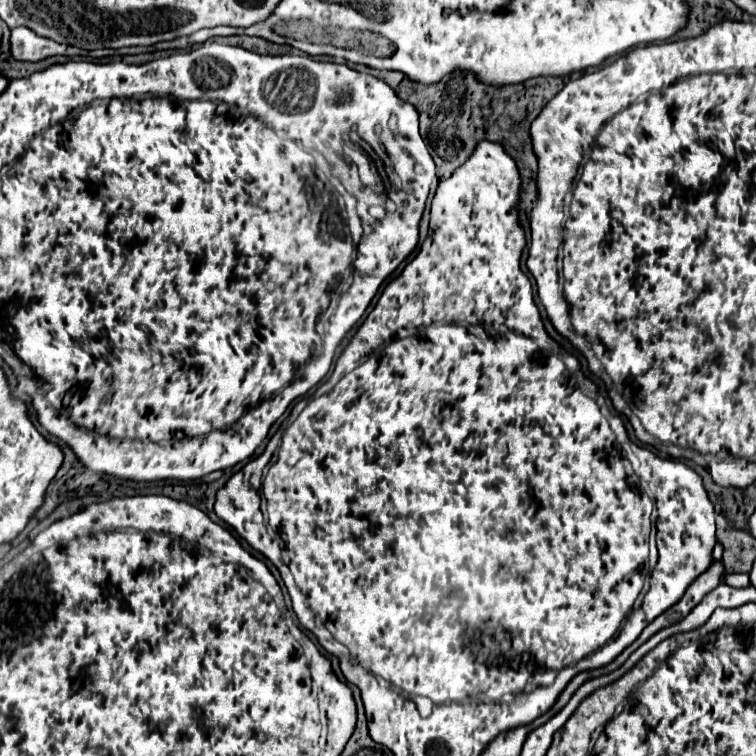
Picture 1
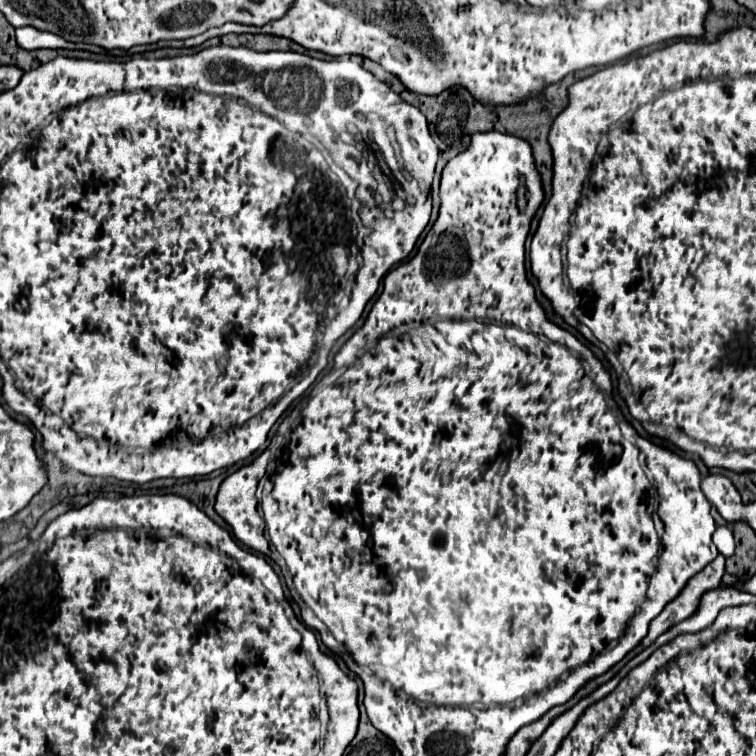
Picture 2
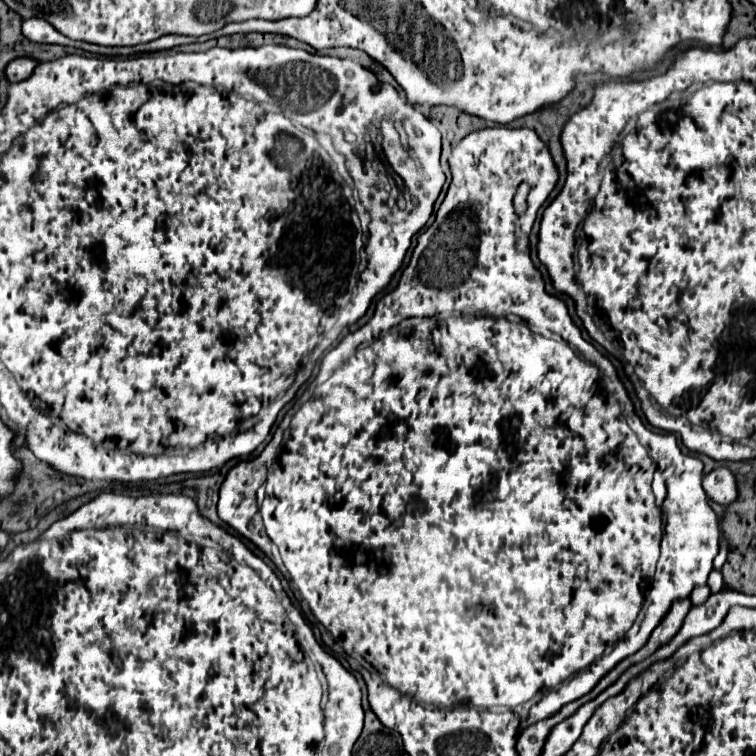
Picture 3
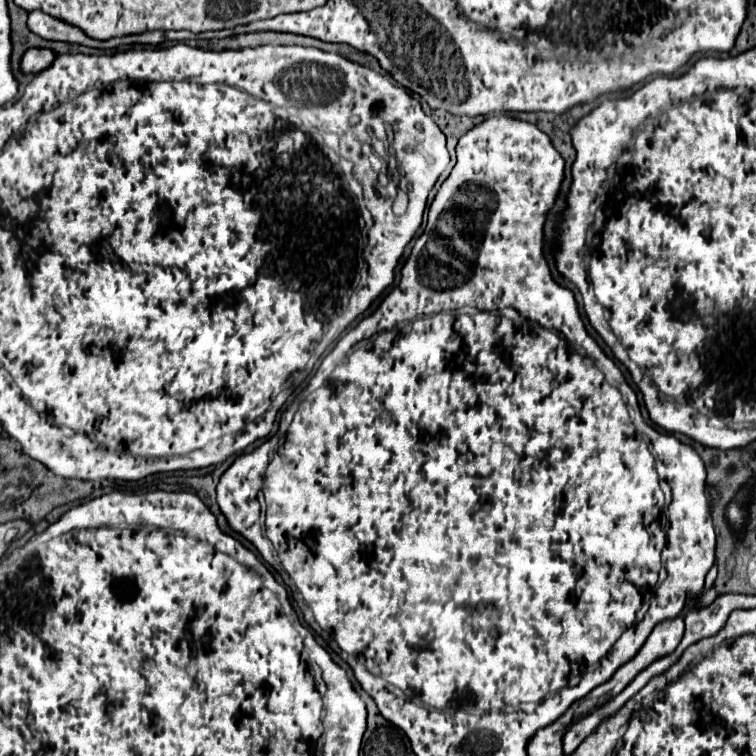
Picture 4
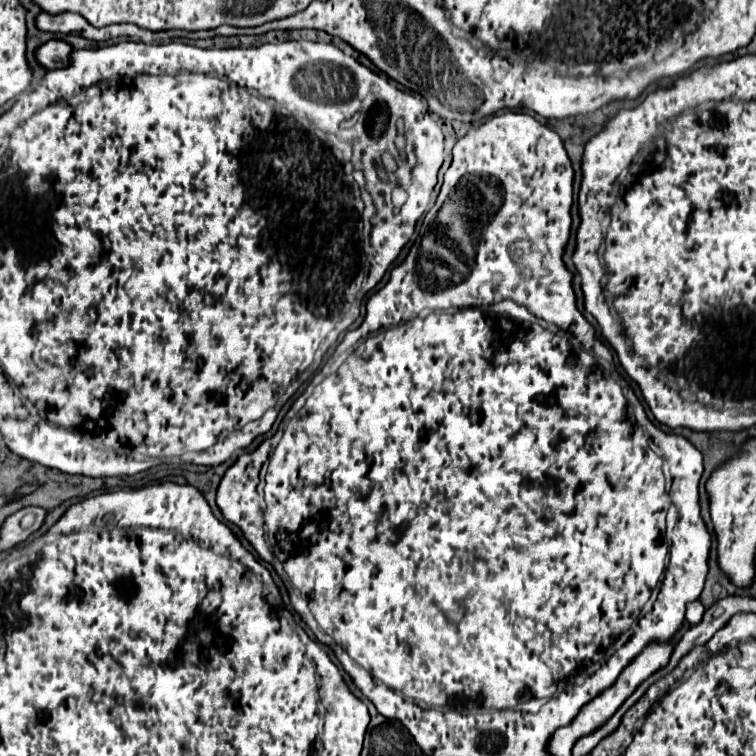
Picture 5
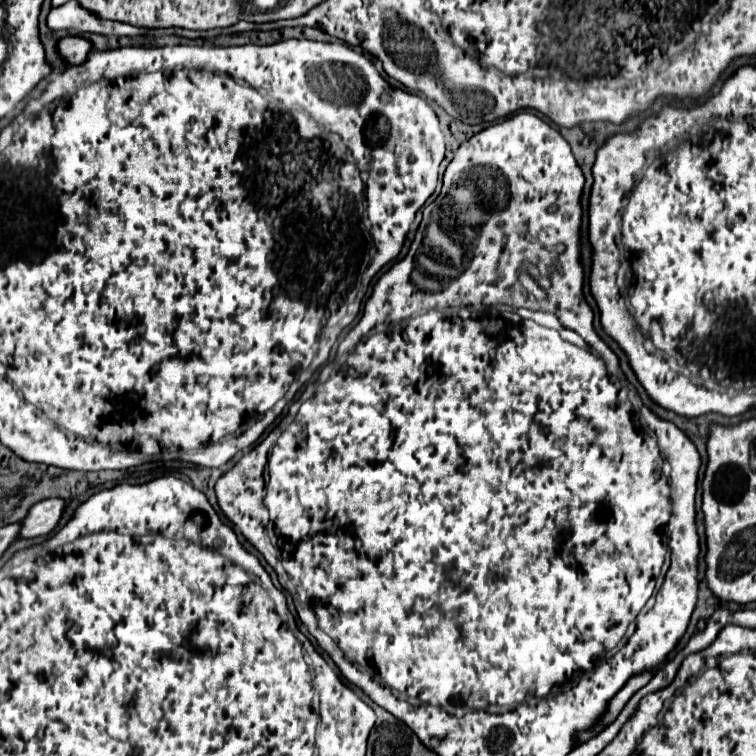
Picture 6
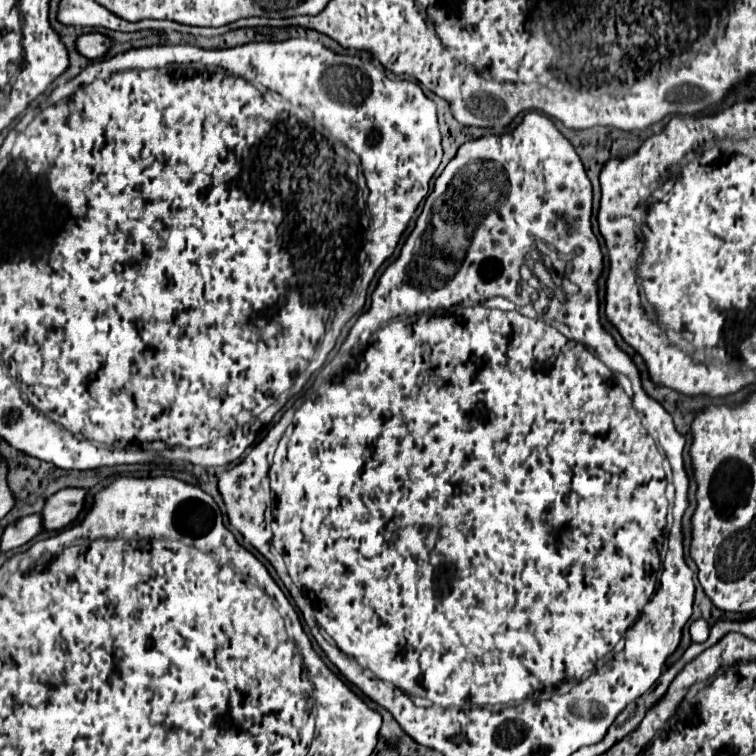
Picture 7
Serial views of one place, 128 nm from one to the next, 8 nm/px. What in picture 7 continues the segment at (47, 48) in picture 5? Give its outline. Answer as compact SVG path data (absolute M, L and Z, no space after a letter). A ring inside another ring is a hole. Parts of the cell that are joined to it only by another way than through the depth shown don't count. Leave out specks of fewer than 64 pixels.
M90 32L90 34L80 34L76 38L76 50L88 58L88 60L98 60L106 54L110 46L110 40L98 32Z

